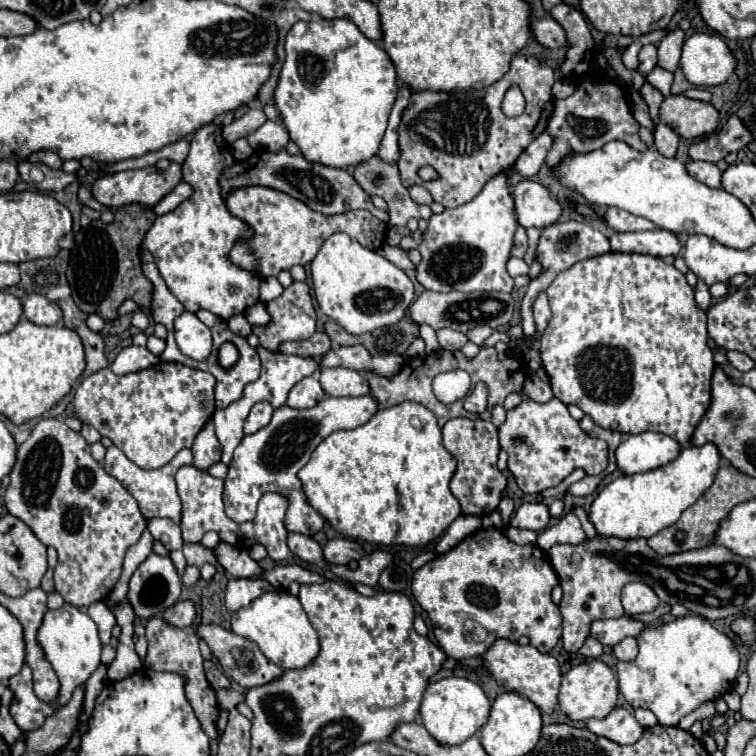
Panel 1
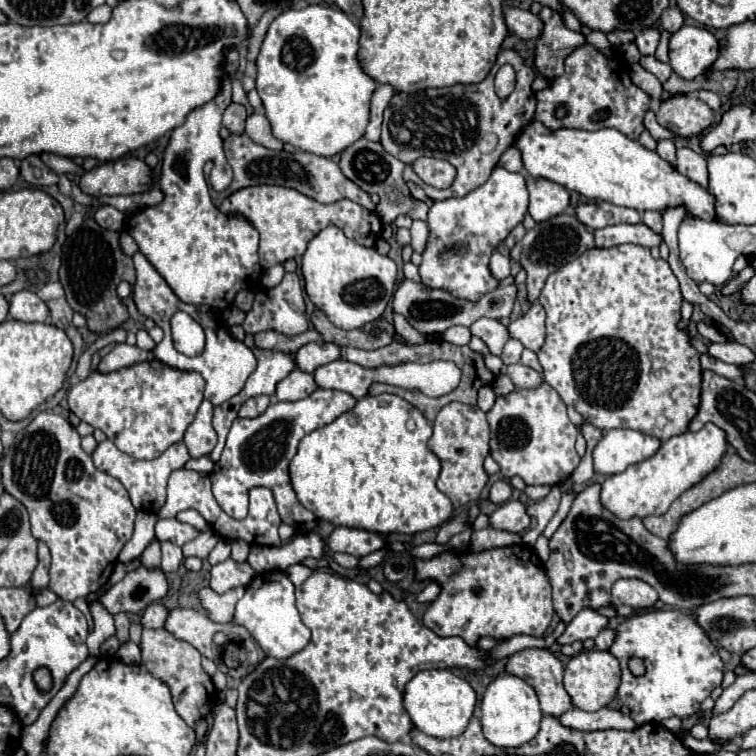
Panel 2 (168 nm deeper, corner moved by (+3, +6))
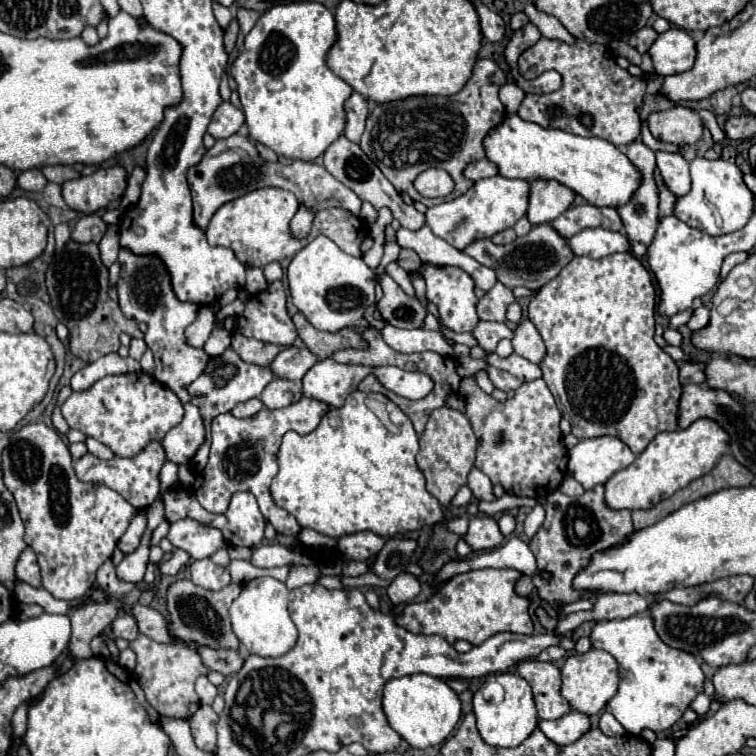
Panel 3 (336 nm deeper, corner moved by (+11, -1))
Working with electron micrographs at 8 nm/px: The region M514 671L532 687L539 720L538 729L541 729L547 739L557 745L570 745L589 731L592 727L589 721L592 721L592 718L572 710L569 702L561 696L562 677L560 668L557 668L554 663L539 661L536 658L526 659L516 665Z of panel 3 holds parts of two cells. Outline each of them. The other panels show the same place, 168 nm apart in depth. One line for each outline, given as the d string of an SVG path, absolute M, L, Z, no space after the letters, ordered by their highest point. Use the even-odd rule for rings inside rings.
M526 659L514 671L532 687L538 720L555 720L572 711L569 702L561 696L562 677L554 663Z
M572 710L559 719L540 720L538 729L541 729L543 735L555 744L570 745L589 731L592 727L589 721L592 721L590 716Z

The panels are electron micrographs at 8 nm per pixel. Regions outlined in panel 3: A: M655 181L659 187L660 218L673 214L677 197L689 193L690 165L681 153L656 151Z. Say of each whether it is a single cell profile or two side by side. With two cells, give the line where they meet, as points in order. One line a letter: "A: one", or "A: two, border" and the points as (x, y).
A: two, border (656, 170), (662, 182), (677, 196)

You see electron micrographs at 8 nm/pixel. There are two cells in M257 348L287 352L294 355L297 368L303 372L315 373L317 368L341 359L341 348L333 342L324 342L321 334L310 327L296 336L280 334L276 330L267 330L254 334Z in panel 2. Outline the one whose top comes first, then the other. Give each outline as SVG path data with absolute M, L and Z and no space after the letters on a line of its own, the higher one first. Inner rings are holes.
M312 326L306 332L296 336L280 334L276 330L267 330L254 334L254 344L257 345L257 348L287 352L287 354L292 355L296 354L297 350L305 346L305 344L321 342L321 339L321 334Z
M313 342L305 344L294 354L297 368L303 372L315 373L317 368L329 364L334 360L341 359L341 349L333 342Z

